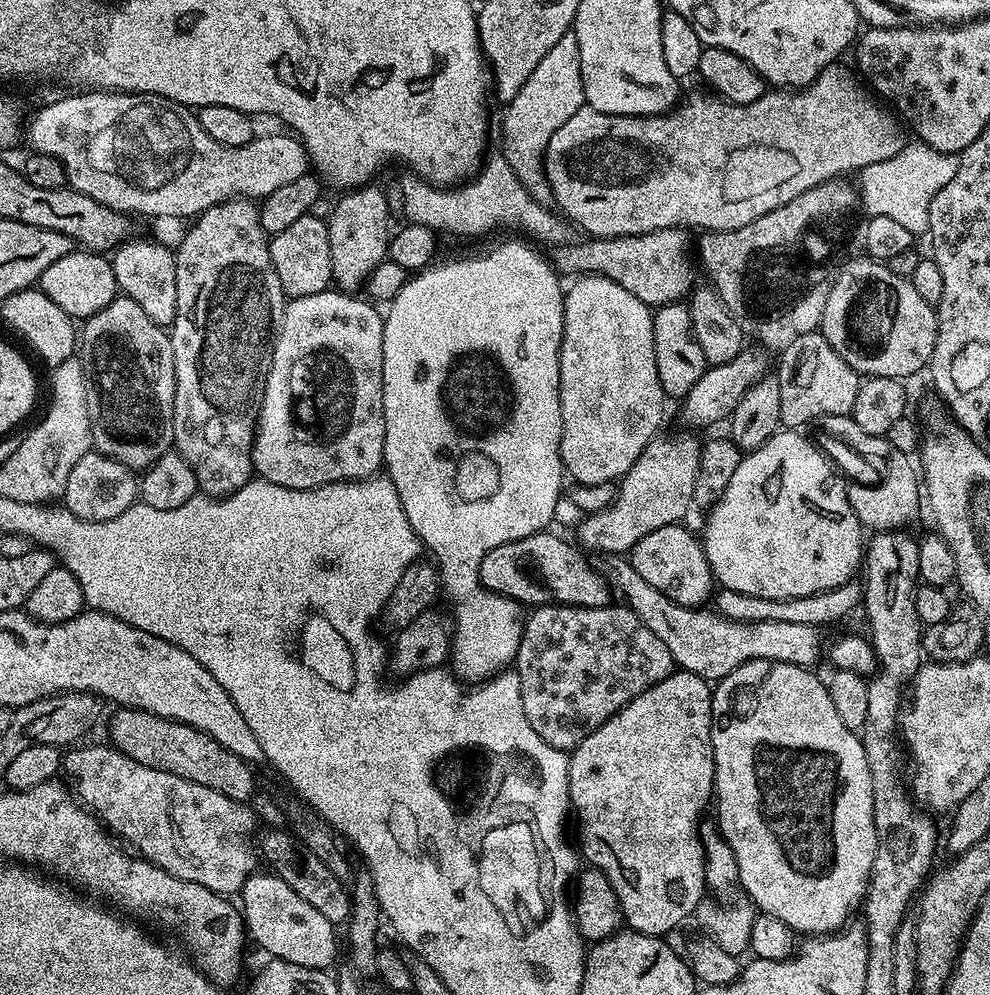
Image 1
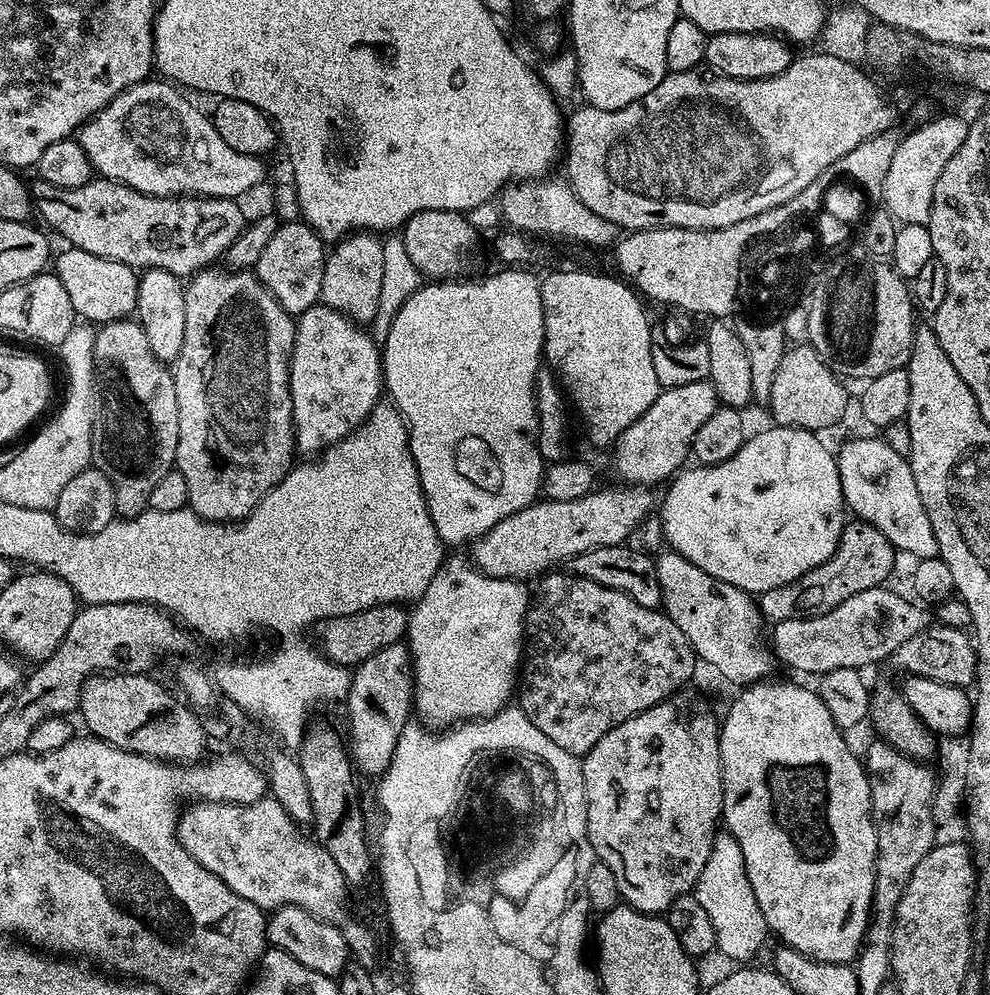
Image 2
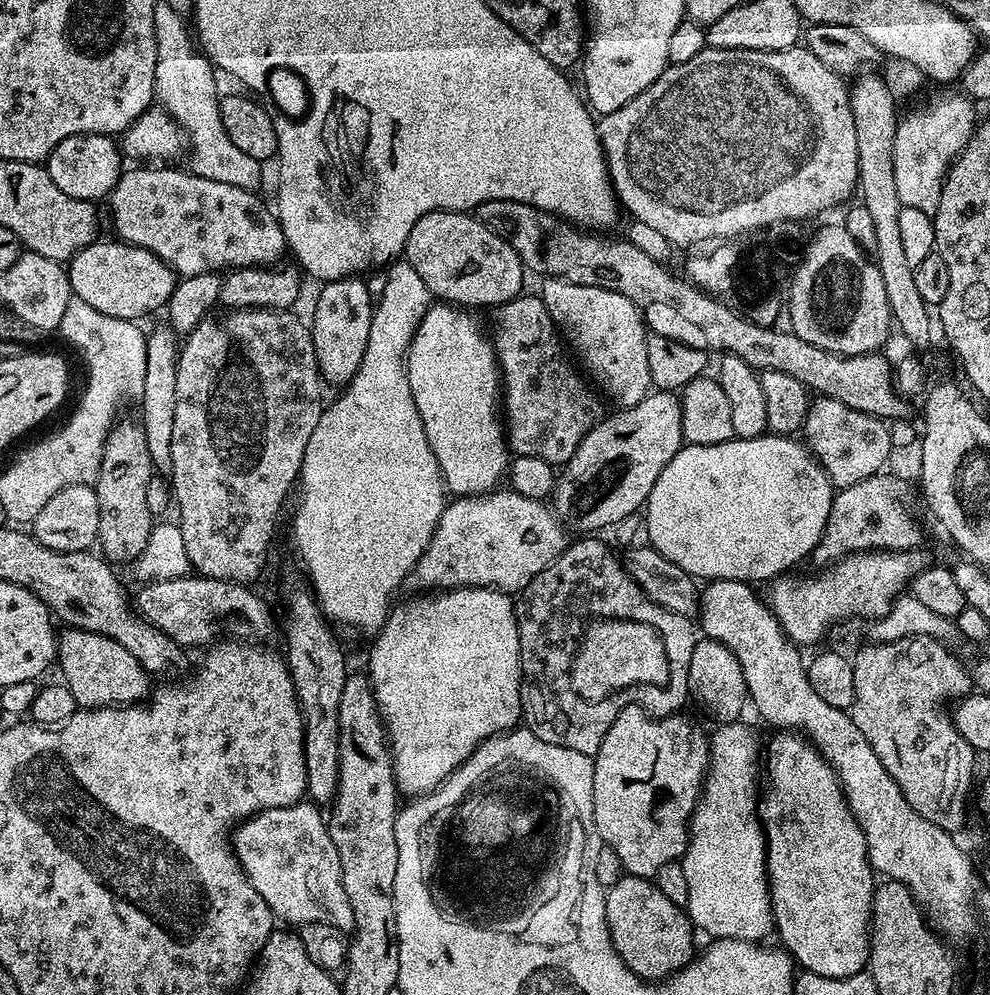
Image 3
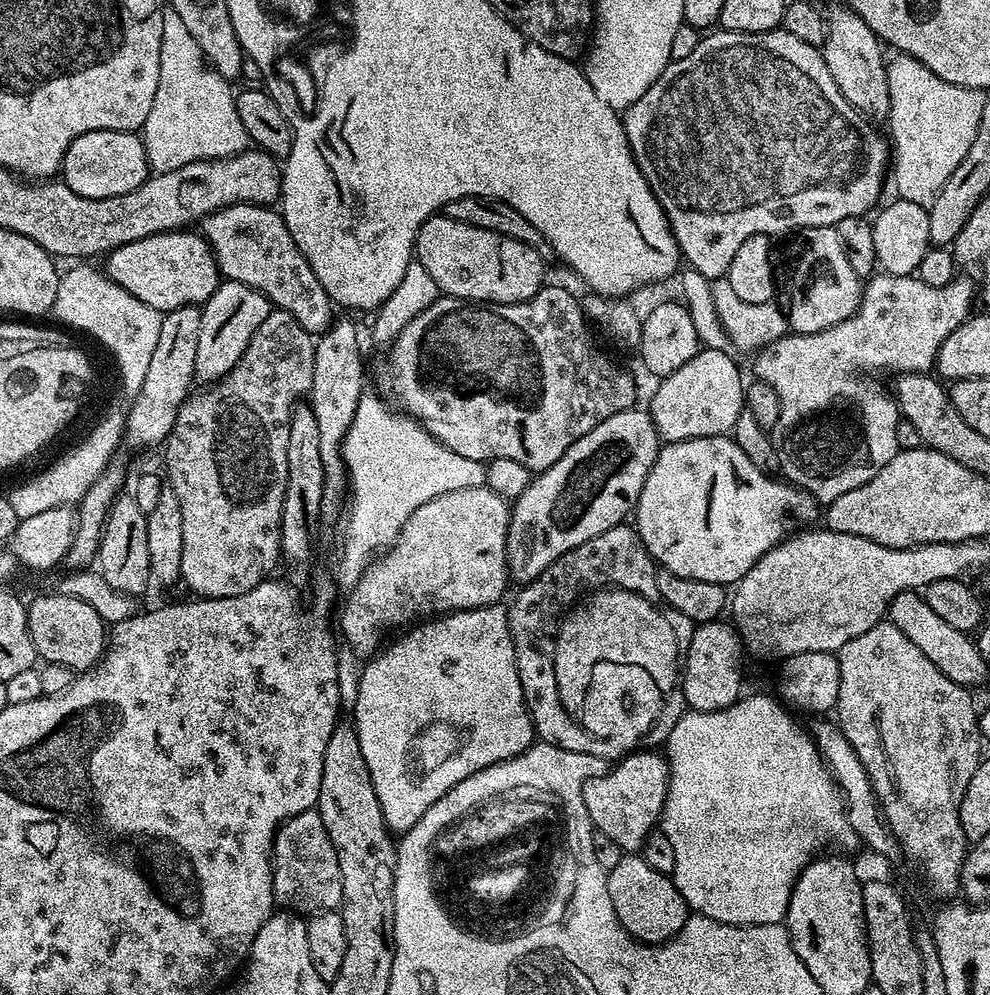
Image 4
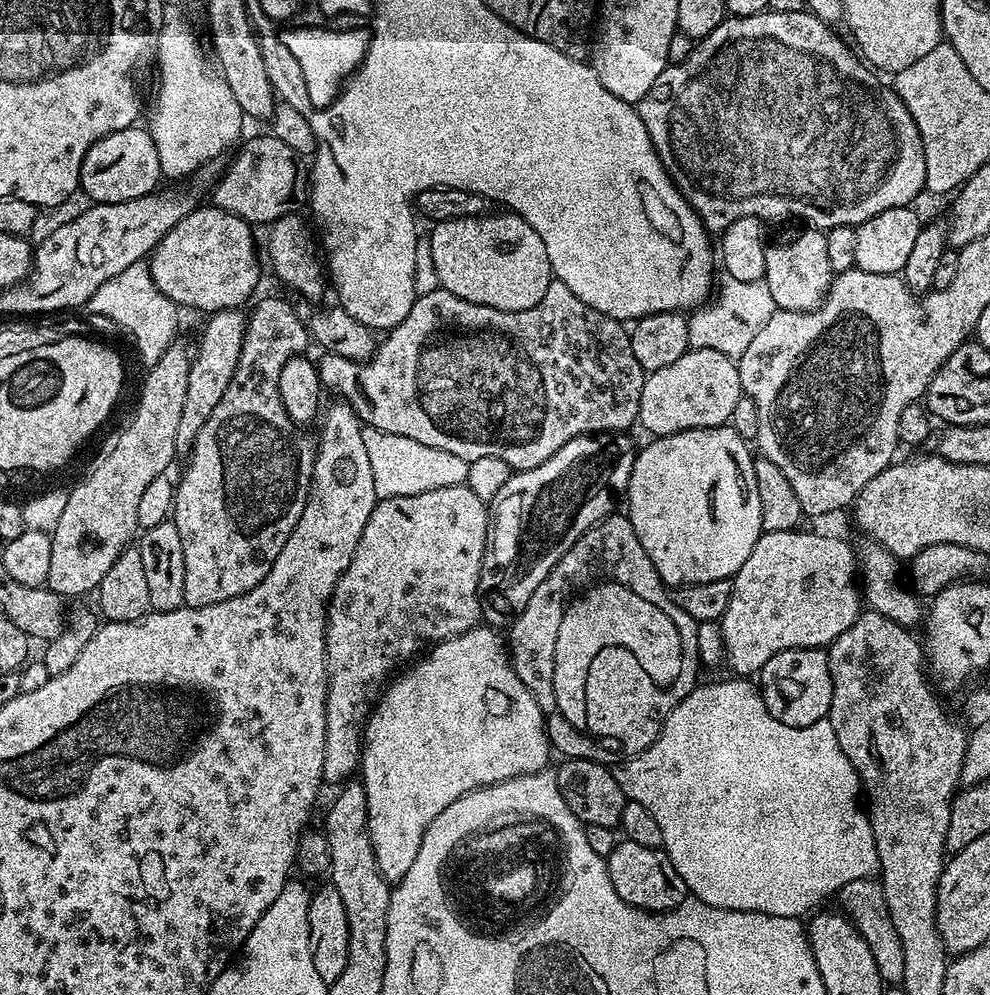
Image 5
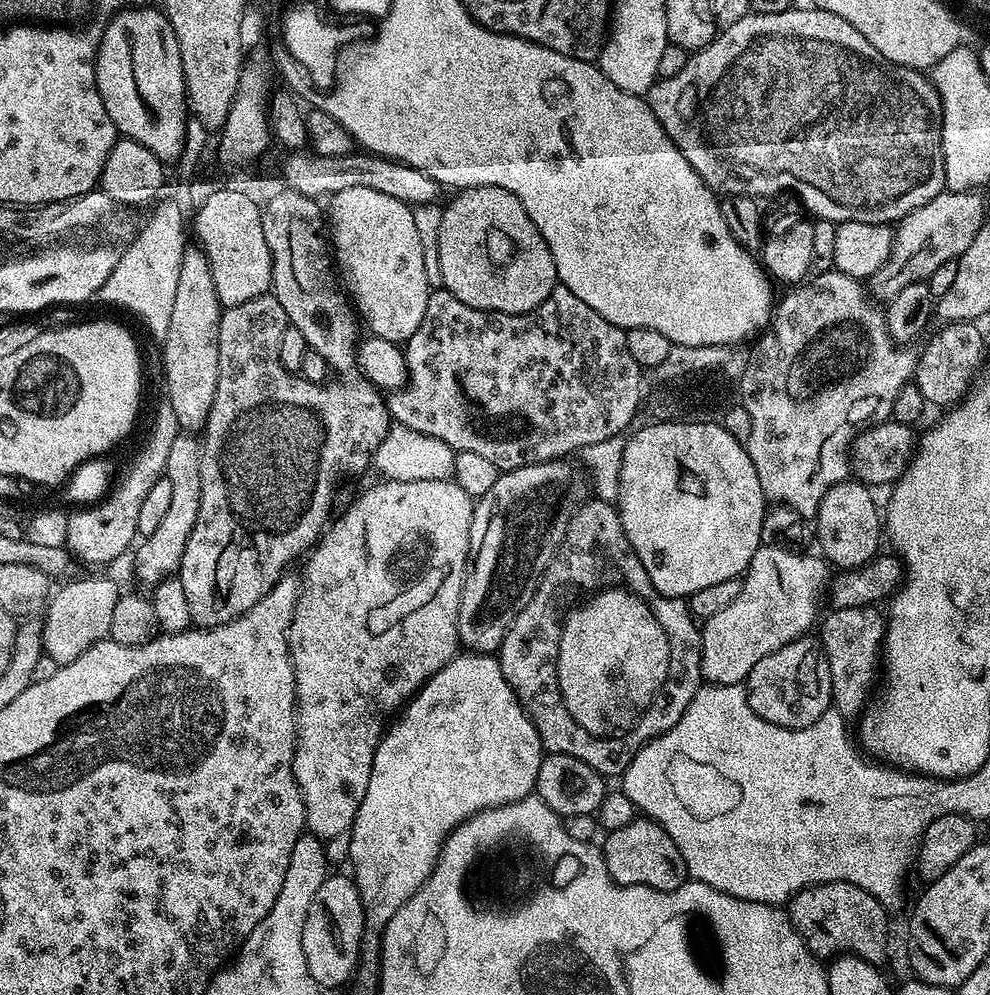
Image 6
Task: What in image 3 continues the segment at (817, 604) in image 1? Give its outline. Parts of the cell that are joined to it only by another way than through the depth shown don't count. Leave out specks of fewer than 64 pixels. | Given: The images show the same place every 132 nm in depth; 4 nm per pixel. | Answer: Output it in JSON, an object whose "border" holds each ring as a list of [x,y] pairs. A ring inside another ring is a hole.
{"border":[[[884,475],[871,476],[833,495],[826,530],[822,530],[822,538],[810,557],[817,569],[823,570],[853,552],[907,552],[919,545],[916,520],[904,505],[904,484],[896,476]]]}

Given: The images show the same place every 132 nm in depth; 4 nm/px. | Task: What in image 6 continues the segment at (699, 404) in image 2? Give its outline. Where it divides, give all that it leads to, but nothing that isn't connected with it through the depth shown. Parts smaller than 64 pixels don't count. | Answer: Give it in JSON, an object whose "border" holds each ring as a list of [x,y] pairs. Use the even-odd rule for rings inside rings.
{"border":[[[568,458],[547,460],[541,464],[501,471],[494,487],[486,490],[486,494],[473,503],[468,539],[468,571],[458,602],[456,623],[460,644],[465,649],[485,654],[495,653],[499,649],[509,626],[526,602],[530,602],[537,582],[560,549],[574,514],[589,499],[590,477],[579,463],[571,464],[570,461]]]}

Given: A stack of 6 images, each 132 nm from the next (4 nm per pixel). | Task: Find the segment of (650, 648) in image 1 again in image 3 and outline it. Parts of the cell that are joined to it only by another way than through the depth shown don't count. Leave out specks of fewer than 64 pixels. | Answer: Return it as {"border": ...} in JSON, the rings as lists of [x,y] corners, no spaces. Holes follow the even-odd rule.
{"border":[[[580,538],[578,542],[569,543],[563,554],[546,566],[542,574],[535,576],[515,601],[520,635],[520,711],[523,723],[538,734],[542,742],[557,748],[578,750],[578,754],[591,757],[595,757],[602,746],[608,724],[600,714],[580,703],[572,685],[572,657],[576,655],[586,623],[597,618],[633,620],[650,625],[662,638],[666,662],[670,662],[671,674],[678,684],[687,680],[690,658],[698,641],[697,623],[654,603],[630,578],[621,557],[615,556],[596,539],[600,538]]]}

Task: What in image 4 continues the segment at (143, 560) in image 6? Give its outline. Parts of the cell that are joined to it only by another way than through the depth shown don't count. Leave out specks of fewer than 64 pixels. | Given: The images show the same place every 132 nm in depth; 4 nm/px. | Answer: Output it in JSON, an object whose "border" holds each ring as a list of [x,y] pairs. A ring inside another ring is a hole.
{"border":[[[224,280],[210,294],[210,298],[200,308],[202,327],[198,329],[198,354],[194,358],[196,380],[211,386],[221,380],[246,354],[250,346],[250,338],[266,322],[268,315],[273,312],[274,306],[260,293],[242,282]]]}

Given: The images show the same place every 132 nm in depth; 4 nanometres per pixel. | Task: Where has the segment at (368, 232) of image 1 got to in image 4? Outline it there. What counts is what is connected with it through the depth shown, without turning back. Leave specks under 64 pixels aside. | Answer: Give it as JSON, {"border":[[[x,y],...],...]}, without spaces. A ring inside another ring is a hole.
{"border":[[[337,319],[327,332],[315,341],[314,378],[307,399],[314,410],[318,422],[318,439],[322,450],[324,467],[324,502],[331,506],[336,500],[336,492],[345,491],[346,469],[344,466],[344,439],[354,422],[360,397],[365,395],[364,360],[360,357],[360,336],[348,320]]]}

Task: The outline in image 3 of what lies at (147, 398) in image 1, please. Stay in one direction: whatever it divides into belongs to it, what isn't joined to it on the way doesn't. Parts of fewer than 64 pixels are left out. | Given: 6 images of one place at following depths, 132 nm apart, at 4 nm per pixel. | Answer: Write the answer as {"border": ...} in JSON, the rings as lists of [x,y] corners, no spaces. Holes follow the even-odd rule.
{"border":[[[117,419],[108,432],[104,443],[104,453],[100,463],[100,473],[94,485],[98,494],[98,537],[103,555],[113,565],[131,565],[150,542],[154,518],[150,506],[146,506],[146,486],[154,475],[150,446],[146,442],[143,423],[139,419]]]}

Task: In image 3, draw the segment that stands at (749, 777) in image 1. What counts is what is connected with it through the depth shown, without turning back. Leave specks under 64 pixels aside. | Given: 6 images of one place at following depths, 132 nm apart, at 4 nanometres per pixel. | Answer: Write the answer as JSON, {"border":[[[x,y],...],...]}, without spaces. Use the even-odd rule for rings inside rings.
{"border":[[[777,731],[776,737],[766,744],[766,775],[762,780],[762,791],[758,796],[756,815],[760,817],[760,826],[764,830],[764,850],[766,853],[766,871],[768,890],[772,894],[772,922],[775,935],[780,935],[783,947],[789,956],[803,971],[822,974],[822,978],[846,978],[868,967],[868,945],[870,943],[870,925],[872,923],[872,894],[874,891],[874,873],[868,860],[868,847],[862,828],[854,818],[850,806],[844,797],[842,786],[834,770],[822,759],[819,750],[809,744],[804,736],[795,731]]]}

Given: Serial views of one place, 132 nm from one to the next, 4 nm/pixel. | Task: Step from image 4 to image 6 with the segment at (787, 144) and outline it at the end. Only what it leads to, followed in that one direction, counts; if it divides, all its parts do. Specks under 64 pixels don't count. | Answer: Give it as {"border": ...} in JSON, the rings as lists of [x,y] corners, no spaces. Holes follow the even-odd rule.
{"border":[[[793,6],[778,14],[752,12],[747,15],[742,17],[741,20],[734,21],[725,32],[724,29],[717,31],[716,36],[705,48],[697,48],[689,55],[686,66],[682,66],[682,71],[679,74],[674,74],[674,78],[657,79],[656,83],[646,93],[648,108],[654,114],[654,118],[658,118],[662,130],[666,130],[666,134],[672,139],[674,146],[678,146],[678,150],[682,150],[682,158],[686,158],[686,162],[690,162],[690,166],[694,166],[694,170],[702,178],[702,182],[706,182],[706,186],[710,186],[712,192],[719,194],[721,197],[751,196],[753,198],[776,196],[779,192],[793,192],[809,208],[807,211],[813,217],[821,220],[833,220],[836,225],[842,222],[870,222],[871,224],[891,225],[893,222],[903,220],[906,214],[918,210],[918,206],[926,206],[926,202],[930,202],[930,198],[934,198],[940,192],[945,191],[944,163],[942,162],[942,146],[940,145],[940,95],[936,92],[936,87],[932,85],[931,79],[921,69],[898,66],[891,64],[889,60],[883,60],[874,50],[874,46],[870,46],[870,42],[866,42],[866,38],[862,38],[862,34],[858,34],[858,30],[854,30],[854,26],[850,26],[850,22],[846,22],[846,18],[838,18],[838,14],[830,14],[815,6],[809,6],[809,8]]]}

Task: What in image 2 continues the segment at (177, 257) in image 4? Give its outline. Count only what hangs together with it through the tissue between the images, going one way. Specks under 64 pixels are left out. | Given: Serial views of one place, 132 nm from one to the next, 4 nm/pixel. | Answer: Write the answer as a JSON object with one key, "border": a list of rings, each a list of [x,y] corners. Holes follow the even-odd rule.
{"border":[[[68,246],[65,249],[57,256],[55,253],[54,271],[74,305],[77,317],[96,326],[109,324],[112,320],[129,319],[136,311],[137,269],[110,258],[98,258],[98,254],[90,254],[81,248]]]}

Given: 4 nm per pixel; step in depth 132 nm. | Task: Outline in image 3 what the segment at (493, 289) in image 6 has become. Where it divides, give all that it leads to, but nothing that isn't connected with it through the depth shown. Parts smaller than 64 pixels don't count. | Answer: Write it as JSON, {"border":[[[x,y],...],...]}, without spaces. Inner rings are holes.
{"border":[[[467,211],[431,212],[418,218],[414,230],[410,230],[410,238],[406,238],[402,256],[418,270],[437,301],[453,306],[467,306],[472,310],[487,304],[499,306],[510,303],[525,291],[526,269],[518,254],[494,230]]]}

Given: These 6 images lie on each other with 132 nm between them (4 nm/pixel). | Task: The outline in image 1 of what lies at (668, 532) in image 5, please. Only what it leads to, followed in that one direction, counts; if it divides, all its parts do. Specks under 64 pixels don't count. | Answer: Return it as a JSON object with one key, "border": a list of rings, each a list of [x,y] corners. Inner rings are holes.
{"border":[[[781,430],[773,434],[765,444],[755,448],[753,452],[741,455],[738,470],[734,470],[734,475],[730,478],[730,486],[726,486],[726,490],[722,490],[722,494],[716,499],[715,504],[707,509],[708,521],[704,524],[702,543],[715,583],[720,588],[738,590],[738,594],[750,594],[754,598],[793,600],[803,596],[813,596],[815,592],[825,592],[849,583],[855,577],[852,575],[861,567],[862,557],[865,555],[866,536],[862,531],[859,518],[854,514],[848,501],[845,477],[837,471],[832,461],[816,447],[811,439],[807,440],[806,437],[800,435],[804,434],[796,430]]]}

